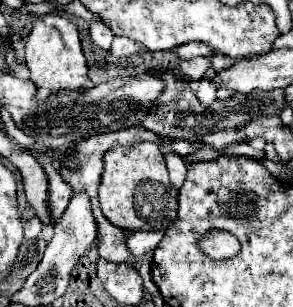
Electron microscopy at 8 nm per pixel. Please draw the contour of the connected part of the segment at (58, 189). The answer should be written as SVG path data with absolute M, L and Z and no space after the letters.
M46 157L46 163L42 165L44 171L48 173L50 179L50 207L52 207L52 215L60 219L60 215L64 213L64 207L68 207L68 199L72 199L72 189L60 179L60 175L56 175L56 169L52 165L52 157Z

